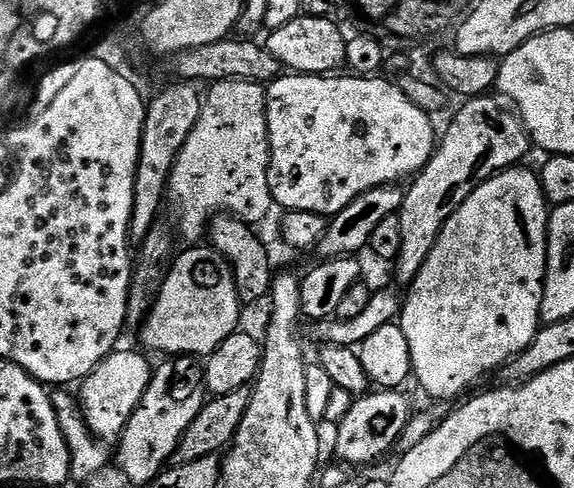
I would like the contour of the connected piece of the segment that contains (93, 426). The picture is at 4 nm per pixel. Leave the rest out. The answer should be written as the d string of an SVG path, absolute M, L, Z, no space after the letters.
M114 350L110 356L103 358L103 362L99 362L99 366L95 366L95 370L91 370L91 374L87 374L79 384L81 414L87 427L102 442L120 441L131 414L135 414L139 402L143 402L143 394L147 394L147 386L153 377L154 365L149 364L150 357L144 351L121 351Z

